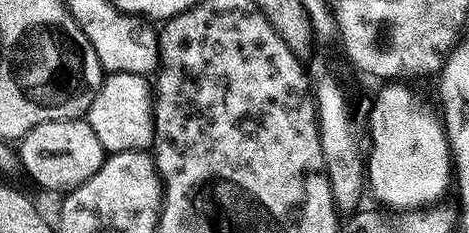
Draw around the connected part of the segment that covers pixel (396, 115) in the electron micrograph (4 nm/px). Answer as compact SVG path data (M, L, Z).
M387 84L383 91L375 98L375 103L371 106L371 155L366 155L366 185L375 193L375 198L383 206L392 206L396 212L418 211L420 208L430 207L432 204L438 203L439 197L446 192L447 189L452 189L453 186L453 159L451 157L451 143L447 140L447 131L444 123L441 121L438 113L431 114L431 110L410 90L409 87L403 86L407 84Z

